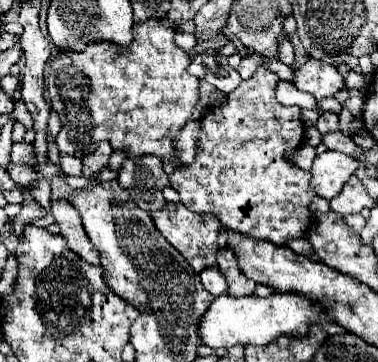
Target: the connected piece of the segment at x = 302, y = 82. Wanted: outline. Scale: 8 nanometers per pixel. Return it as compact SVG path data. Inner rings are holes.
M308 58L306 66L296 70L296 88L312 94L320 102L322 98L334 98L344 88L344 78L330 64Z

